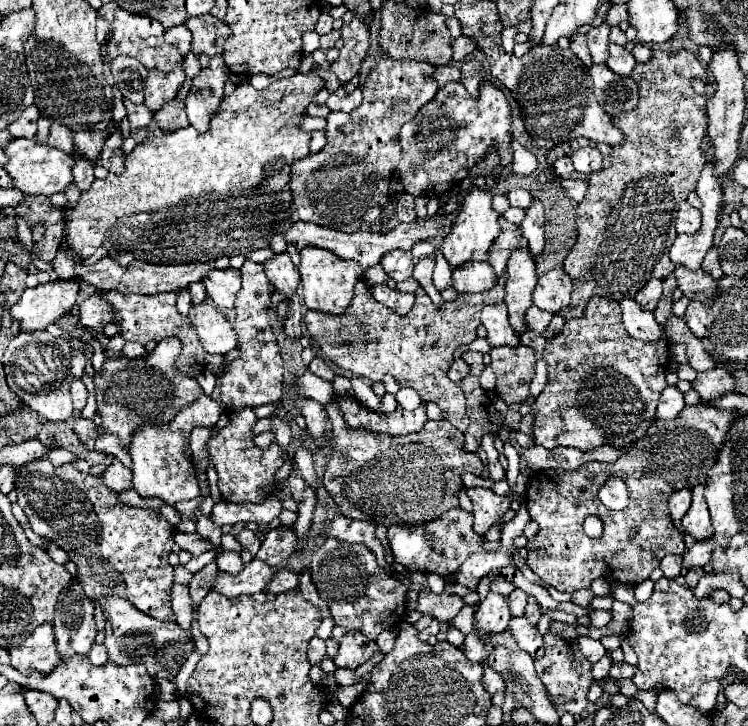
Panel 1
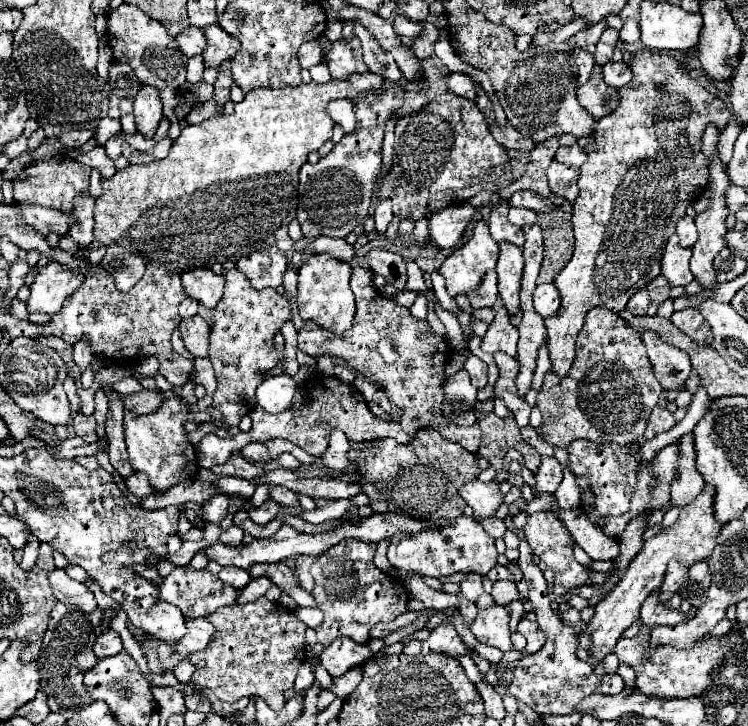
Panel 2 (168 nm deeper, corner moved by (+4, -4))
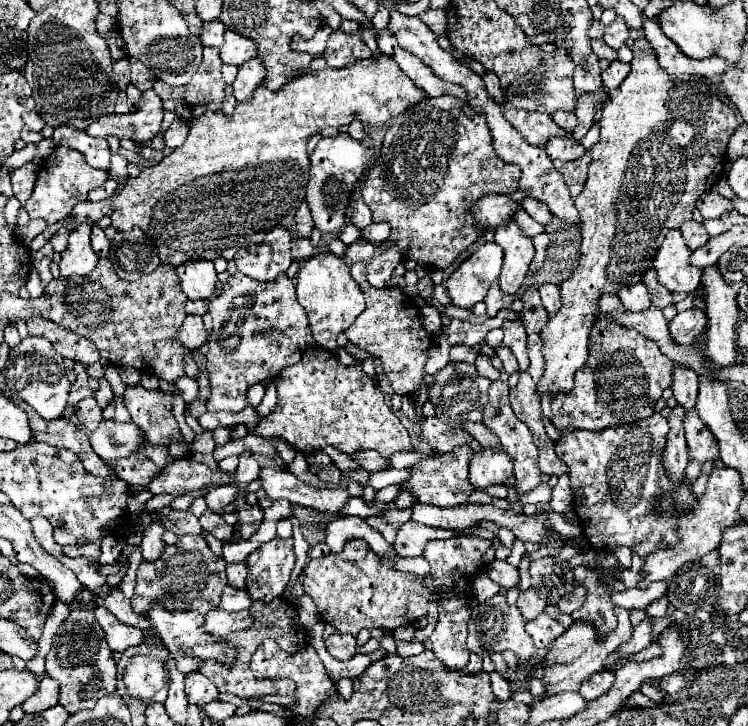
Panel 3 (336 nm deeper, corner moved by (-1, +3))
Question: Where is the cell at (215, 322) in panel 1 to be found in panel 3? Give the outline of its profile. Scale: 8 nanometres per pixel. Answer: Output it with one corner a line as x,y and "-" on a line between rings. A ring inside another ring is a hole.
187,315
175,339
189,351
197,351
207,341
207,329
199,315

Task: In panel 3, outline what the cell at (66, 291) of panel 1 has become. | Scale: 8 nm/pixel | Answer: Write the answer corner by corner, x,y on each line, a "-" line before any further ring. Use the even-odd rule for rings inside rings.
85,221
77,225
77,229
71,231
69,235
69,245
61,253
61,277
71,277
71,275
87,275
91,269
97,265
99,257
91,249
91,227
95,221

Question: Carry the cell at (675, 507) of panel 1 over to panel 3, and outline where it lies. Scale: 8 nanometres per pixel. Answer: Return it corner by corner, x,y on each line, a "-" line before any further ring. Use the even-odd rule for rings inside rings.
695,409
685,413
683,427
685,427
685,435
687,435
689,459
697,459
697,461
705,463
709,459
719,457
719,447
715,445
711,431
707,429
707,425
703,425
703,421
701,421
699,413
695,413

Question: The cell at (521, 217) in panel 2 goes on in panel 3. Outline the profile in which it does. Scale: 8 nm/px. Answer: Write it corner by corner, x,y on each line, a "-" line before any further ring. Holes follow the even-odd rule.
527,197
527,199
523,199
523,207
535,221
539,221
543,225
547,225
553,219
551,211
547,209
547,205
543,205
543,201
535,201
533,197

